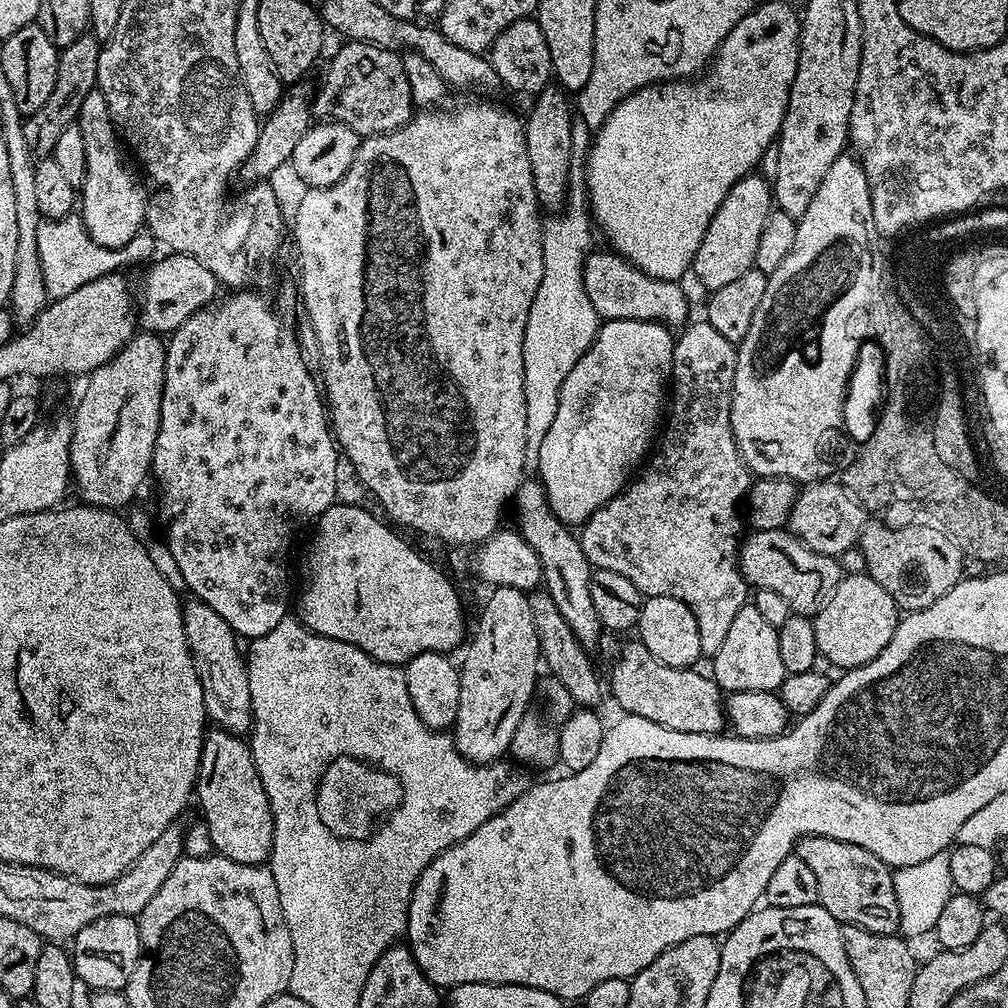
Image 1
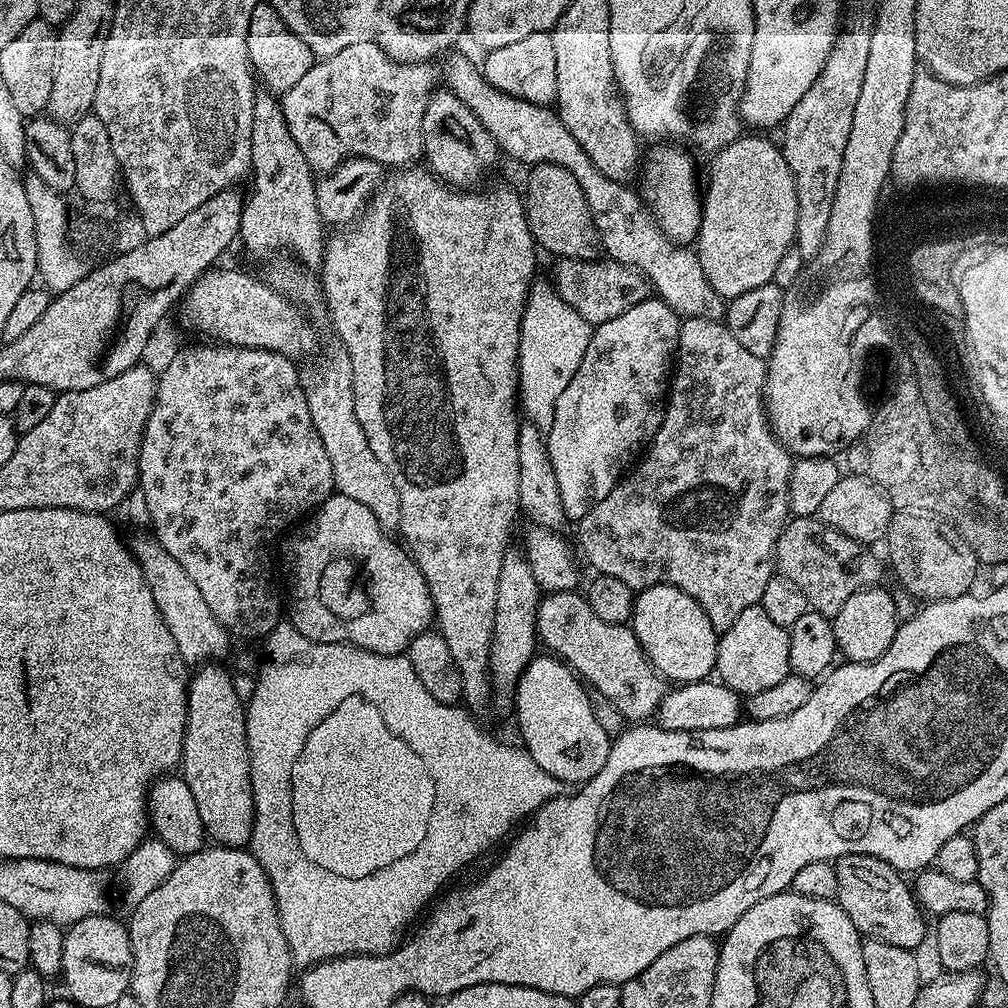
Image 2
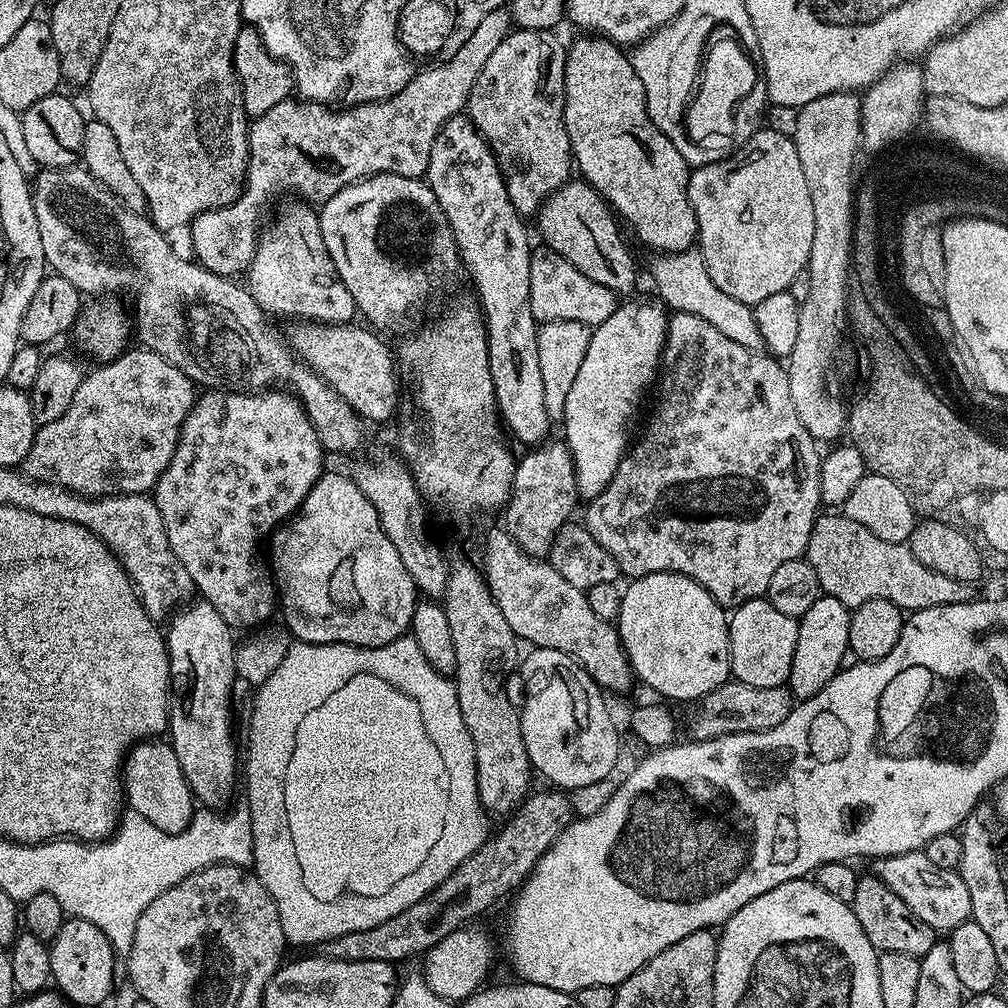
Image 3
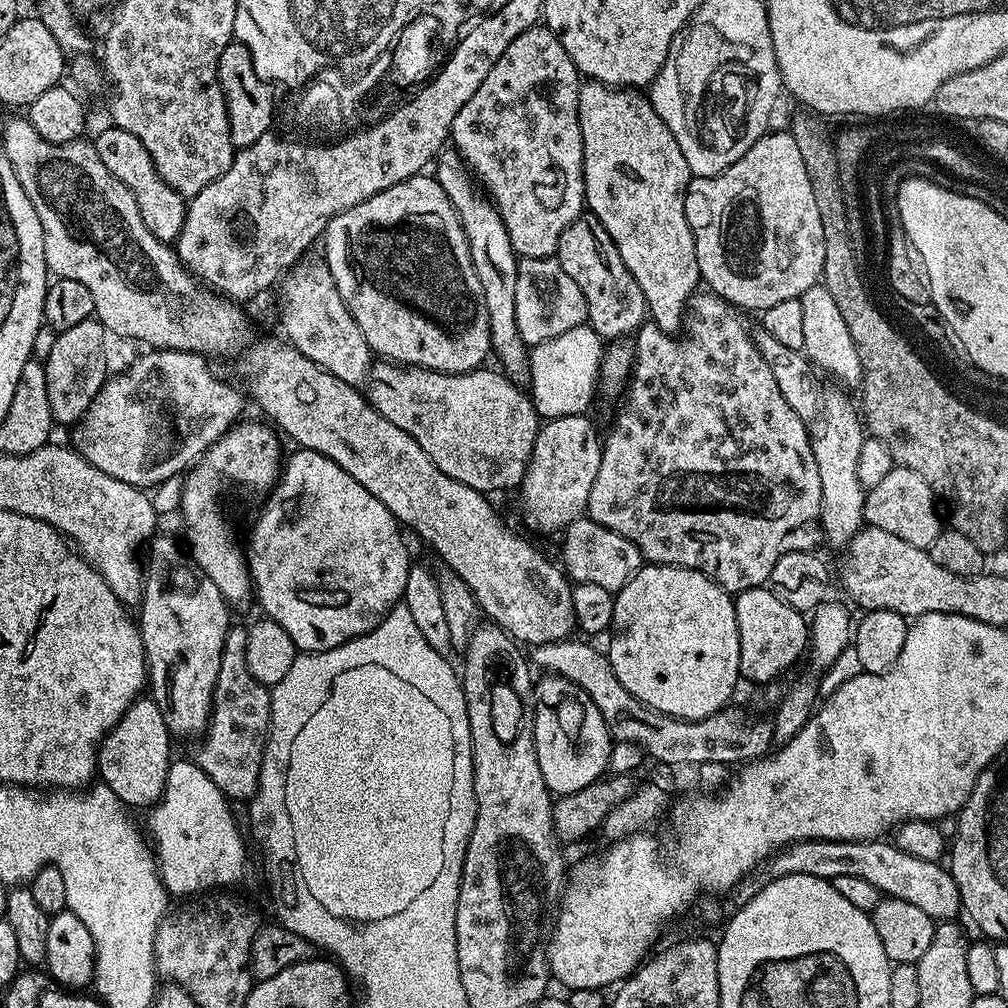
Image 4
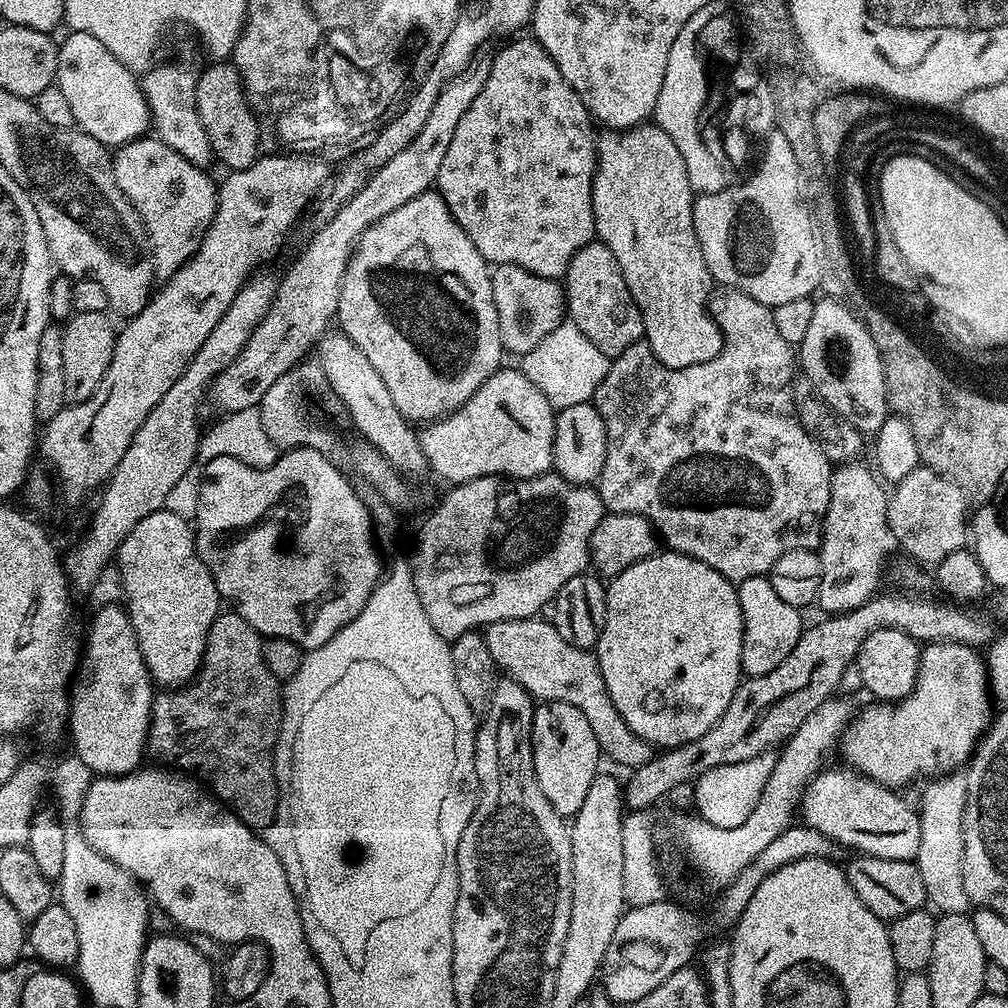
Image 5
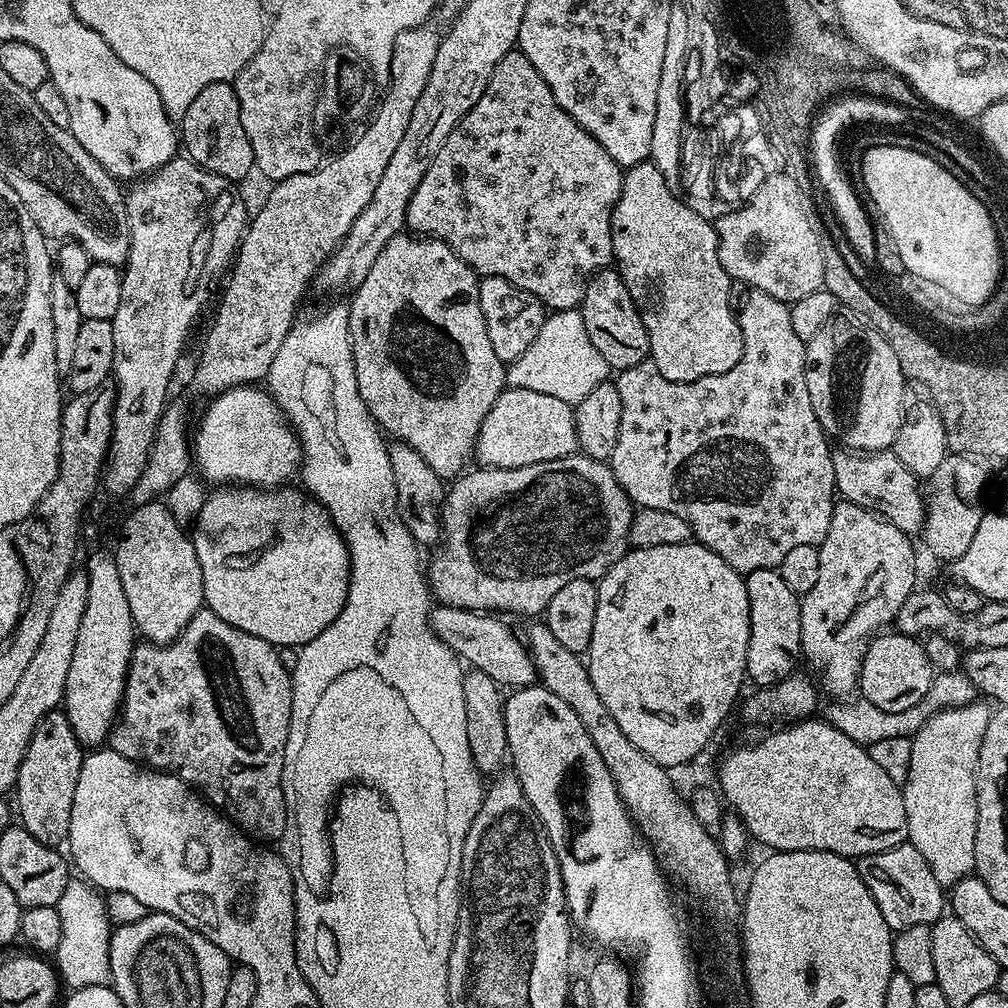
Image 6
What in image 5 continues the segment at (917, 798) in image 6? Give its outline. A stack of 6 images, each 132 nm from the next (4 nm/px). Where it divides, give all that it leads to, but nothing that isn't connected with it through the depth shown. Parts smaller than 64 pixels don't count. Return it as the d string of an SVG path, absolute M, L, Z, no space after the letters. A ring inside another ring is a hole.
M954 772L941 775L927 784L922 800L918 803L921 832L914 863L926 889L926 902L937 913L966 914L970 902L962 883L962 822L968 793L967 777Z

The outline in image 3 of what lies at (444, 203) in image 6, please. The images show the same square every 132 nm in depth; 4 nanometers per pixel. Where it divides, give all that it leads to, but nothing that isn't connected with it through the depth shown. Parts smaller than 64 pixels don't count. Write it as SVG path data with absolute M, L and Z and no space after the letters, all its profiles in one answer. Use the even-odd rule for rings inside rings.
M521 28L509 32L507 38L494 50L494 54L490 54L490 59L486 61L486 66L482 66L482 74L478 74L478 82L470 94L466 109L468 119L480 131L480 135L484 137L488 147L492 149L493 155L496 156L496 161L500 164L500 173L506 186L506 194L510 194L510 202L514 206L516 213L522 218L529 218L528 216L535 217L547 196L554 194L562 185L569 183L571 176L568 175L574 172L572 147L570 146L570 138L566 134L566 126L564 125L564 71L566 70L568 53L566 51L566 44L563 44L555 36L556 34L552 30L530 30L529 28Z

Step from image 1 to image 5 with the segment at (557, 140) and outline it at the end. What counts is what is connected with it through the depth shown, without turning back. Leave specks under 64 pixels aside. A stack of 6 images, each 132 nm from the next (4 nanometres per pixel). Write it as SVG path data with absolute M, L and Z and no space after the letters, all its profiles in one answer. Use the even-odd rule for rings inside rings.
M593 242L582 246L562 277L562 287L566 297L566 316L598 350L615 354L626 350L626 346L641 343L644 334L642 314L618 270L614 254L602 243Z

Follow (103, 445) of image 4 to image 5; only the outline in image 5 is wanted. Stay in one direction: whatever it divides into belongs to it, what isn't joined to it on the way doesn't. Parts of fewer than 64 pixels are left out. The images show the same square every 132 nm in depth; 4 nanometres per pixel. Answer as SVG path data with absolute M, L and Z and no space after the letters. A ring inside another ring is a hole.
M480 63L468 64L466 70L446 82L422 130L418 130L418 136L410 142L410 146L398 150L390 162L375 169L372 177L361 183L360 191L343 201L328 224L322 225L313 234L312 241L301 250L300 257L285 270L284 277L279 277L270 310L266 310L262 322L258 322L238 358L234 358L228 369L218 373L212 381L211 403L213 400L221 404L225 413L256 408L266 390L299 365L305 359L303 356L311 353L320 343L320 337L329 331L331 324L328 323L337 319L342 278L361 234L386 214L398 210L398 206L406 206L410 198L418 198L418 194L429 191L435 185L438 166L442 166L442 158L446 158L446 146L450 146L450 138L454 138L458 118L470 110L470 102L478 98L478 90L482 90L488 77L488 64Z

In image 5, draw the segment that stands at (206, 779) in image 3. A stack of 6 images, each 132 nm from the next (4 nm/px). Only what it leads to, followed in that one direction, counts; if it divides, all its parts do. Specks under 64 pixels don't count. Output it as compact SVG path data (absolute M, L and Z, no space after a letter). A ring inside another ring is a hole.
M167 510L146 514L146 518L142 518L142 522L138 522L138 526L134 526L134 530L130 530L120 543L118 564L119 560L120 576L124 579L124 596L128 599L126 611L134 626L138 650L142 650L148 673L157 685L164 684L160 686L168 690L179 689L189 683L200 668L208 631L222 611L220 591L198 554L193 529L189 521Z

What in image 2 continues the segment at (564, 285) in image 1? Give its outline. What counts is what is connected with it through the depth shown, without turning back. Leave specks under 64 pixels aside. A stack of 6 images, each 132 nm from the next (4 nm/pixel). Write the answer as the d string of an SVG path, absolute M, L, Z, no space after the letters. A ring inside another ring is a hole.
M537 279L532 287L528 290L528 300L524 304L524 313L522 314L522 322L520 323L520 345L518 346L518 366L520 367L520 390L518 393L518 402L522 407L523 413L526 415L527 421L534 426L538 426L538 430L547 434L554 426L554 410L558 406L558 398L562 398L562 390L566 390L566 386L570 386L570 378L574 378L574 374L578 370L578 366L582 366L582 354L586 354L586 346L590 346L590 338L592 337L593 325L586 322L586 318L582 318L582 314L578 314L578 310L574 310L574 306L570 306L570 302L566 302L552 287L547 279Z

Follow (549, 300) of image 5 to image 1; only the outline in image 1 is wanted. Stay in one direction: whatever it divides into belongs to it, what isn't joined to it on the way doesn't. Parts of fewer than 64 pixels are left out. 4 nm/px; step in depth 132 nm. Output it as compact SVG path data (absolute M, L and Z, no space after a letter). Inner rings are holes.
M611 250L589 252L584 263L584 285L601 321L649 320L673 330L689 323L688 296L679 288L681 285L677 281L650 278L650 274L638 270Z

